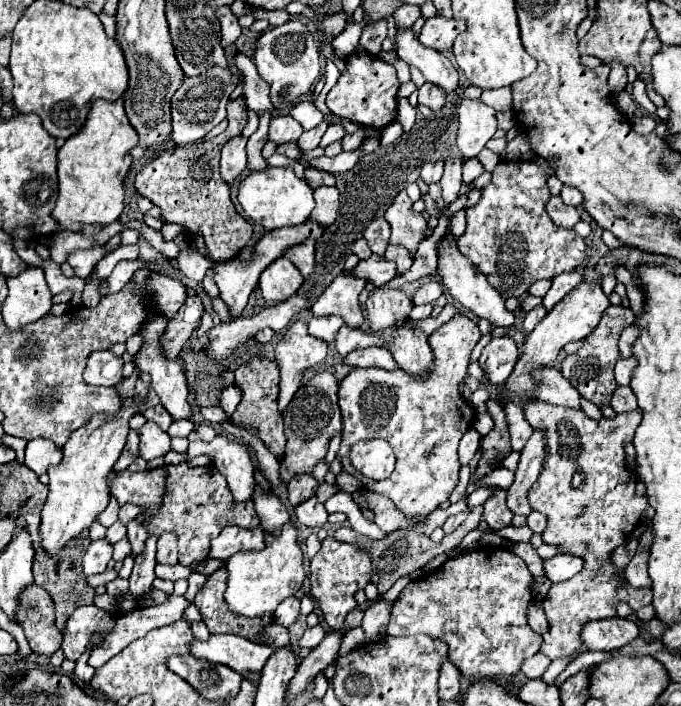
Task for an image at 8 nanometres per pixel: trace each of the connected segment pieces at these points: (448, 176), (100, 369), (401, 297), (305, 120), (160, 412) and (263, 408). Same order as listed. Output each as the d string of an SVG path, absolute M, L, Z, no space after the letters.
M447 158L445 160L445 172L443 172L443 178L439 182L439 186L443 188L443 202L445 202L443 214L459 198L459 190L463 186L463 182L461 182L461 166L463 166L463 162L459 158Z
M99 350L87 358L83 378L93 386L115 386L121 380L121 368L123 358L117 358L109 350Z
M375 288L367 298L365 308L369 314L369 332L383 334L385 330L397 326L401 320L407 318L413 308L413 302L401 290Z
M299 102L293 110L291 110L291 116L305 128L315 128L321 120L323 120L323 114L315 108L313 102Z
M161 404L149 406L149 408L143 412L143 416L145 416L147 420L153 420L161 430L167 430L167 428L171 426L171 422L173 422L173 418L167 414L167 410L165 410Z
M255 356L249 362L237 366L235 386L241 390L241 402L237 410L231 414L231 420L237 426L253 428L257 436L263 440L263 444L269 448L269 452L277 460L283 460L285 436L283 436L283 414L279 412L279 404L277 404L277 394L279 394L277 384L279 384L279 370L277 370L277 364L269 358Z

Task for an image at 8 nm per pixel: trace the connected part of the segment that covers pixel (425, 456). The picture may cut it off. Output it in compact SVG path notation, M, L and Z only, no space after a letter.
M455 314L449 322L439 326L429 336L429 344L435 354L433 372L429 378L417 380L417 378L405 374L403 370L389 372L389 370L381 370L381 368L371 368L371 370L353 368L339 384L339 408L343 414L341 446L353 446L355 442L365 440L365 438L383 438L391 444L391 448L395 450L395 456L397 456L395 470L387 480L373 484L371 480L359 476L357 472L355 472L355 478L359 478L363 482L365 490L373 490L377 494L391 498L391 502L397 506L397 510L401 510L405 516L419 518L419 516L429 514L431 510L435 510L439 504L443 504L449 498L449 494L453 492L453 488L459 482L459 466L461 464L457 458L457 446L459 446L463 432L473 424L473 418L475 418L473 408L467 406L467 402L463 400L463 396L459 392L459 384L461 384L463 376L467 374L469 356L479 338L481 338L481 332L479 332L477 322L473 322L465 314Z

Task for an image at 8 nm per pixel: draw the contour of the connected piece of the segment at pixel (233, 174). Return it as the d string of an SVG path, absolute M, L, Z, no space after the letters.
M237 136L231 138L223 150L221 150L221 178L227 184L233 184L233 180L245 170L247 166L247 154L245 154L247 138Z

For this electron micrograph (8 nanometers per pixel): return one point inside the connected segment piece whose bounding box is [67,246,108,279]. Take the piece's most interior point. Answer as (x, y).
(83, 262)

